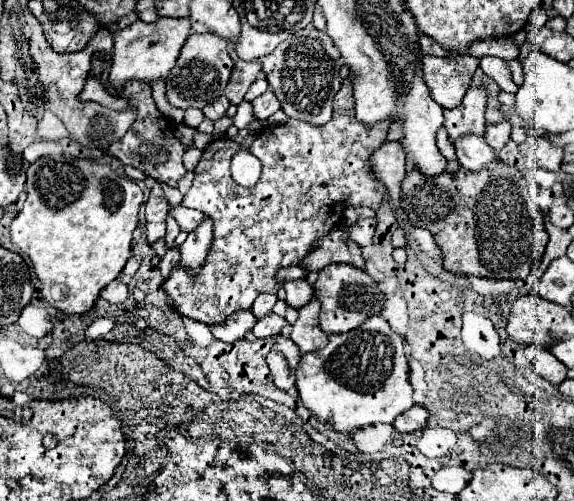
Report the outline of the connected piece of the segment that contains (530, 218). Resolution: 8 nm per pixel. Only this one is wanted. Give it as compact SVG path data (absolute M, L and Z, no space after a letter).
M501 161L491 163L479 173L459 169L457 173L443 173L437 177L423 177L419 171L411 171L403 179L401 207L407 211L409 219L417 227L425 227L433 233L437 245L445 255L445 271L457 275L477 275L477 277L495 277L495 279L525 279L533 265L543 257L547 247L545 219L539 209L531 203L525 179L515 167L509 167Z

